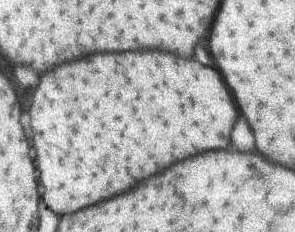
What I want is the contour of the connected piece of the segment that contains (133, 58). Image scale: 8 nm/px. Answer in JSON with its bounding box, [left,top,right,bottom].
[30,51,238,216]

